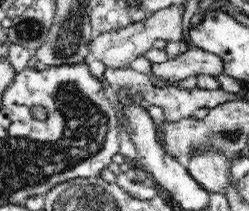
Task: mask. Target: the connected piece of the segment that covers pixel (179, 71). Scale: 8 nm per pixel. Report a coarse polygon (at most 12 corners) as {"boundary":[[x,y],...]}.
{"boundary":[[202,49],[151,63],[170,83],[223,73],[223,61]]}

